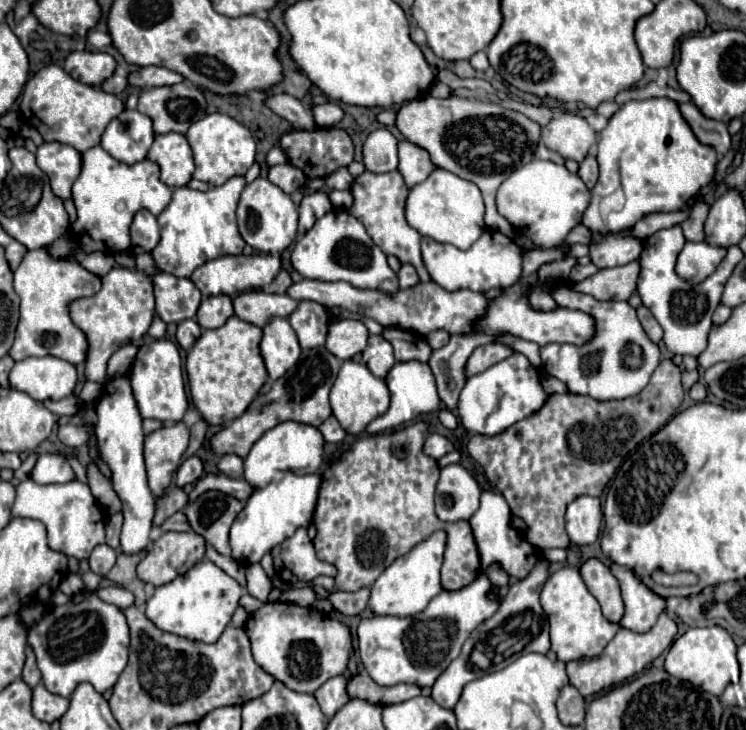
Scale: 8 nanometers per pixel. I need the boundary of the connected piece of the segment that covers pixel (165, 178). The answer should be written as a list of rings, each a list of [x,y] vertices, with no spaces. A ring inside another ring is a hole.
[[[182,133],[156,135],[148,151],[148,159],[160,165],[160,181],[168,187],[182,187],[192,179],[192,149]]]

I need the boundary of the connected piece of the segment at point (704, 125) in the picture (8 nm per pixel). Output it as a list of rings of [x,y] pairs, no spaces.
[[[678,103],[682,117],[686,119],[686,123],[690,125],[690,129],[694,131],[696,139],[702,145],[708,145],[712,149],[716,149],[718,155],[726,155],[730,151],[730,135],[724,123],[720,121],[712,121],[708,117],[704,117],[694,103]]]

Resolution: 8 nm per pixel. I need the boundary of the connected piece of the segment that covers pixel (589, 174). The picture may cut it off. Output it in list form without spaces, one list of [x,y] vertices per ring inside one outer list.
[[[588,153],[586,159],[580,163],[578,175],[586,183],[588,189],[592,189],[596,185],[596,181],[598,181],[598,163],[596,163],[596,155],[594,153]]]

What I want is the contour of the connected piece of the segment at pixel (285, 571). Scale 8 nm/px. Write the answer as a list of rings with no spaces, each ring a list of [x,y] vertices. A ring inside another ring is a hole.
[[[298,529],[292,537],[272,549],[274,569],[284,583],[312,581],[318,575],[336,575],[336,567],[316,557],[314,545],[306,529]]]

